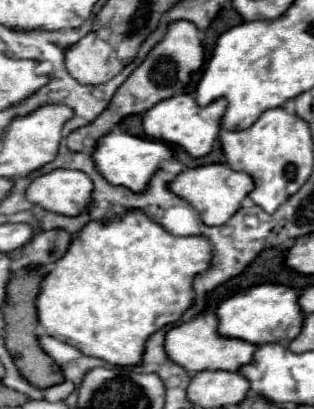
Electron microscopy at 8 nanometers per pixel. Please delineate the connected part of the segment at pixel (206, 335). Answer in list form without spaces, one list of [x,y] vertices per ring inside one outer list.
[[[205,312],[191,322],[179,324],[171,328],[165,336],[165,350],[175,360],[181,364],[189,374],[197,374],[201,370],[229,370],[229,372],[239,372],[241,366],[251,364],[253,354],[259,346],[239,340],[239,338],[227,338],[219,334],[219,318],[213,312]]]

